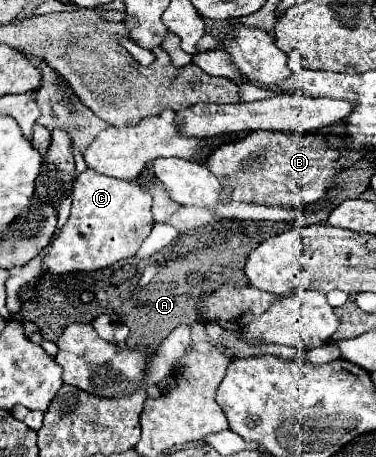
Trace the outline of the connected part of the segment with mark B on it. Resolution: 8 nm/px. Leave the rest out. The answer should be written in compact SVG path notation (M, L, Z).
M254 131L244 139L218 147L206 161L206 167L220 179L222 187L232 187L234 201L258 205L290 205L306 207L324 197L336 175L336 159L340 151L332 149L324 135Z

